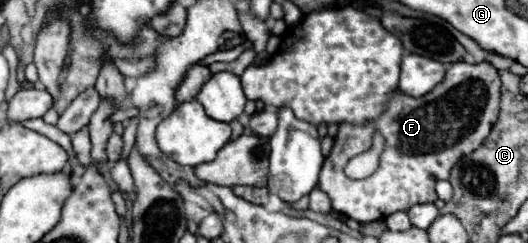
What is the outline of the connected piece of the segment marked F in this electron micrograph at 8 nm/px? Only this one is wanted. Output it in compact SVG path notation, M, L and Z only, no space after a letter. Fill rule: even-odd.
M458 61L448 65L444 79L424 97L408 97L394 91L384 113L364 125L342 123L330 155L324 159L316 189L330 195L334 211L370 223L386 219L396 211L408 211L416 203L432 203L438 199L436 181L448 179L450 169L466 155L476 151L488 137L498 119L500 75L490 63L470 65ZM374 133L382 133L386 147L380 155L378 169L360 181L344 175L346 163L372 147Z

